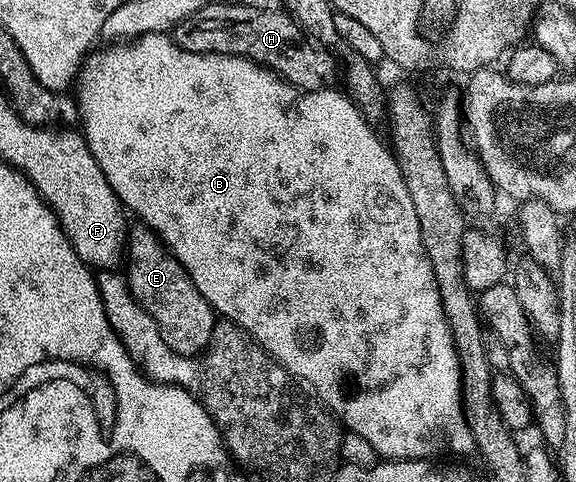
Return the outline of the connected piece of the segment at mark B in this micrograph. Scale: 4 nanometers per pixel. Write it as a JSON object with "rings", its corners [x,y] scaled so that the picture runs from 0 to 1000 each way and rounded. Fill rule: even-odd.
{"rings":[[[290,68],[283,71],[250,71],[245,79],[231,79],[214,91],[188,91],[179,98],[182,104],[172,100],[161,102],[153,118],[146,122],[137,151],[132,156],[128,172],[128,189],[132,187],[132,220],[139,226],[139,253],[146,259],[142,268],[142,284],[153,297],[156,315],[161,317],[163,332],[168,334],[170,349],[182,359],[184,373],[189,376],[191,390],[198,394],[208,411],[208,419],[215,432],[220,432],[227,442],[236,442],[245,463],[259,469],[260,475],[278,492],[280,502],[292,512],[292,521],[311,539],[316,556],[330,573],[330,581],[337,589],[337,598],[354,602],[354,610],[361,610],[361,618],[368,618],[368,627],[375,627],[375,635],[382,635],[382,643],[389,643],[389,651],[403,651],[403,660],[410,660],[410,668],[424,668],[424,676],[431,676],[431,685],[438,685],[448,701],[472,732],[479,734],[481,743],[491,743],[493,751],[514,770],[521,782],[530,782],[533,795],[542,803],[550,822],[559,820],[559,759],[566,759],[566,780],[573,768],[573,743],[597,743],[601,734],[587,734],[587,730],[639,730],[639,734],[604,734],[601,747],[615,747],[615,768],[622,763],[639,763],[646,755],[649,768],[663,772],[663,813],[670,813],[667,822],[681,826],[677,846],[667,851],[663,859],[653,859],[653,867],[602,867],[597,873],[599,886],[606,894],[611,892],[620,900],[616,907],[627,919],[634,917],[649,940],[660,942],[661,952],[686,954],[689,959],[703,959],[705,954],[719,954],[727,950],[731,954],[762,952],[780,938],[780,934],[813,934],[818,925],[814,915],[813,892],[807,892],[806,878],[799,876],[800,863],[806,859],[806,838],[799,824],[799,741],[792,728],[792,716],[785,703],[785,683],[771,654],[771,639],[767,622],[764,620],[764,593],[757,587],[757,573],[753,556],[747,548],[747,539],[736,521],[733,506],[733,481],[726,465],[726,440],[719,440],[719,415],[712,415],[712,398],[701,380],[701,359],[694,355],[694,338],[688,334],[686,322],[679,309],[660,290],[658,282],[651,278],[649,261],[632,245],[632,237],[611,212],[609,201],[602,193],[592,191],[589,195],[583,183],[571,183],[568,187],[530,187],[517,191],[512,178],[495,170],[493,164],[484,162],[476,147],[467,145],[464,137],[451,137],[446,129],[438,129],[432,120],[415,120],[411,112],[345,112],[337,106],[318,104],[307,91],[299,75]],[[524,680],[538,680],[547,685],[552,693],[552,710],[549,718],[524,722],[524,701],[521,697]]]}

